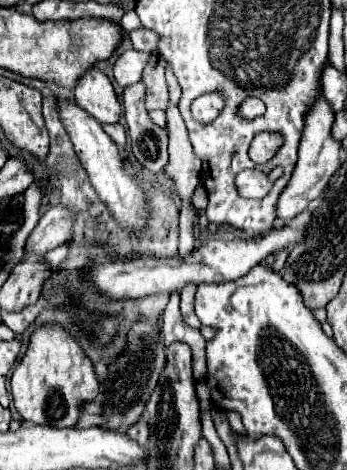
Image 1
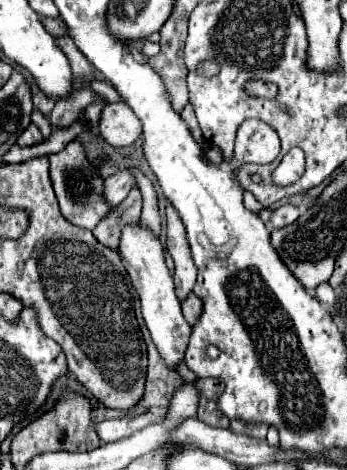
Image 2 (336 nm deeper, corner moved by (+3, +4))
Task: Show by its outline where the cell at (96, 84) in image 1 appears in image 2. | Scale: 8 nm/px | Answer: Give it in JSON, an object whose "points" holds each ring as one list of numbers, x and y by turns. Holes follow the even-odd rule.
{"points":[[125,102,107,104,101,114,99,132,111,146,131,146,141,138,141,120]]}

